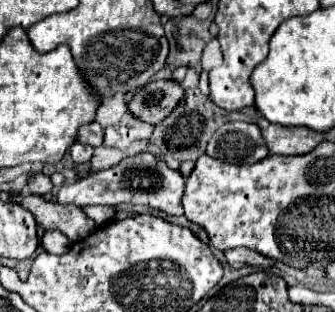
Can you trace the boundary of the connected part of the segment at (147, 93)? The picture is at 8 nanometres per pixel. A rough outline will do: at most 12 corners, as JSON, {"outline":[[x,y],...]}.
{"outline":[[173,80],[139,88],[127,110],[141,122],[159,124],[185,90]]}

